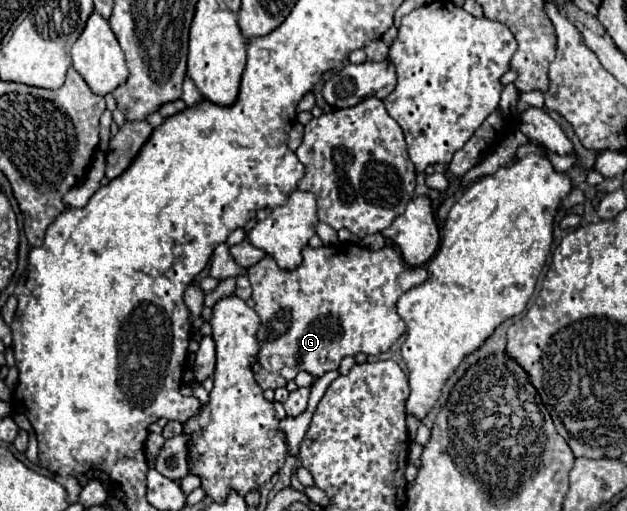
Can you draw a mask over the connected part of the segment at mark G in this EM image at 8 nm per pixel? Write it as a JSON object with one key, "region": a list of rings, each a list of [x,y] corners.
{"region":[[[357,244],[321,248],[305,246],[301,254],[303,262],[295,270],[279,268],[273,256],[265,256],[261,262],[249,268],[249,282],[253,288],[251,298],[255,302],[255,312],[261,318],[259,362],[263,368],[255,380],[263,390],[275,390],[291,380],[291,376],[285,376],[283,368],[275,366],[275,358],[281,358],[293,374],[305,370],[313,378],[321,378],[325,372],[337,370],[345,356],[355,356],[359,352],[377,356],[387,352],[391,344],[405,332],[405,322],[397,314],[397,300],[401,292],[407,292],[409,288],[427,280],[427,270],[423,266],[405,264],[403,256],[393,246],[385,246],[381,250],[369,250]]]}

